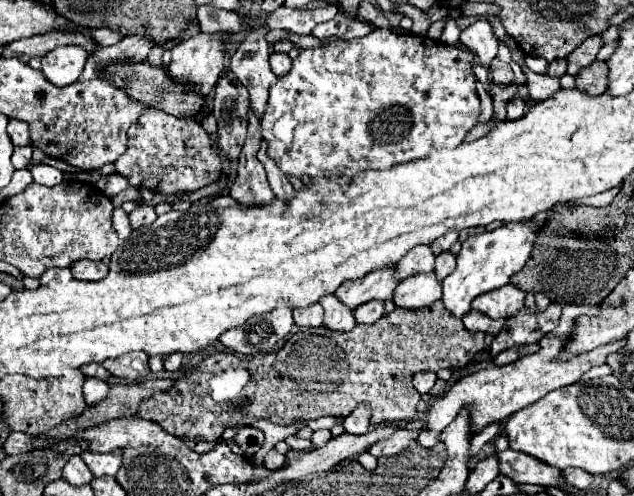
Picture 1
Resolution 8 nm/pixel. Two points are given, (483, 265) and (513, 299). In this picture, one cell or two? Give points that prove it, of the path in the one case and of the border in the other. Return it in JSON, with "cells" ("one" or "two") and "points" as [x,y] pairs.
{"cells":"two","points":[[471,309],[471,303],[473,302],[473,299],[475,299],[475,297],[488,293],[493,289],[503,287],[503,285],[509,284],[510,282]]}

